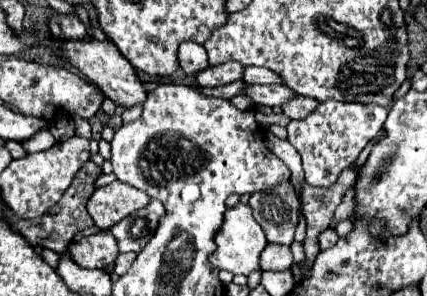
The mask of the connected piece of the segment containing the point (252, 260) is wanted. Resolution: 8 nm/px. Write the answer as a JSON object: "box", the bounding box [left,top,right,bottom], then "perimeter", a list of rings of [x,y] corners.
{"box":[209,203,267,275],"perimeter":[[[237,203],[235,207],[229,207],[225,211],[223,225],[221,225],[221,229],[215,235],[215,243],[217,243],[217,249],[211,253],[209,261],[215,267],[225,269],[225,271],[229,271],[233,275],[239,275],[239,273],[241,275],[249,275],[249,273],[257,271],[259,269],[261,249],[265,249],[265,245],[267,245],[261,225],[253,219],[249,205],[243,205],[243,203]]]}

